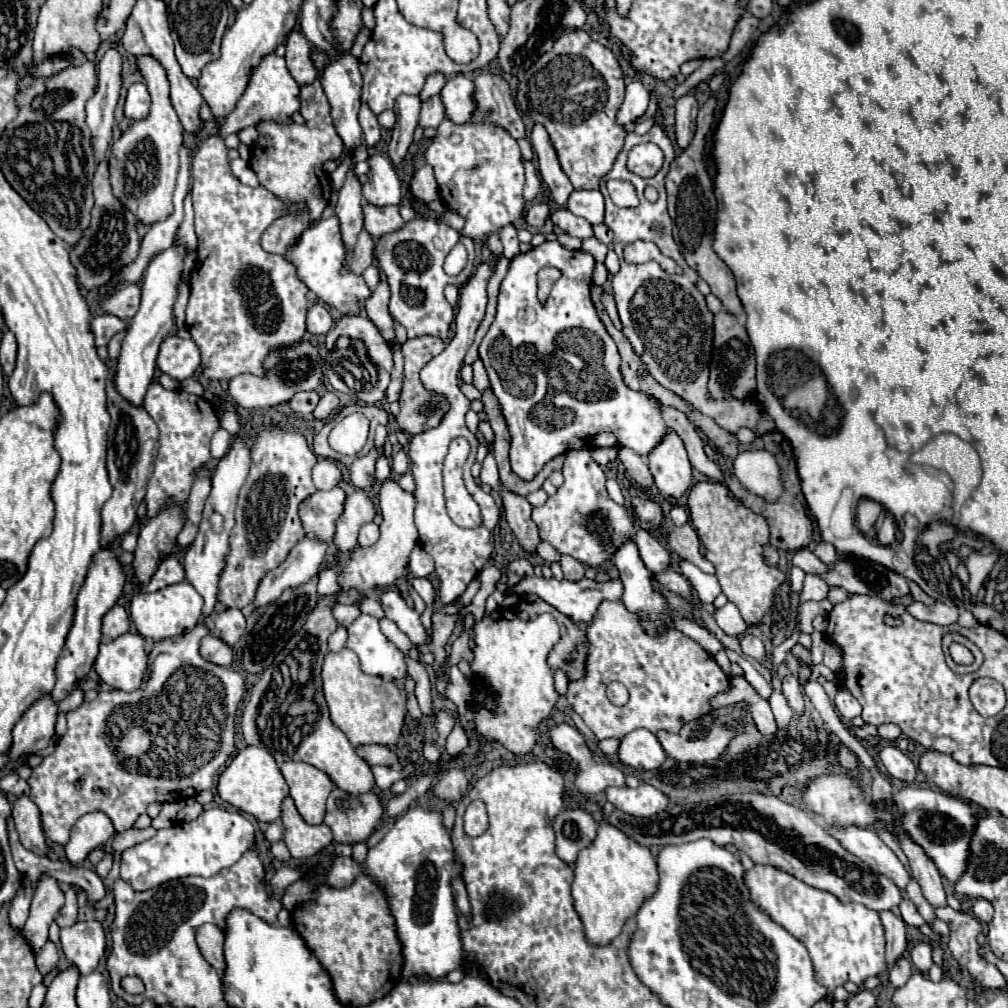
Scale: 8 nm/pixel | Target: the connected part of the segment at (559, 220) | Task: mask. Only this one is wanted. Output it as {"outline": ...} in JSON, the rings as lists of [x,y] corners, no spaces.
{"outline":[[[559,208],[555,212],[551,212],[551,222],[557,224],[563,232],[567,232],[569,236],[575,236],[579,240],[587,240],[593,236],[591,224],[585,218],[579,218],[575,214],[571,214],[567,208]]]}

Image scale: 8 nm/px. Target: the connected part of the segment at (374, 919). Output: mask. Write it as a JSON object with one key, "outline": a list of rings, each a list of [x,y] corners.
{"outline":[[[363,874],[357,876],[357,880],[347,888],[319,888],[319,896],[311,904],[293,912],[293,928],[303,936],[311,952],[329,972],[335,996],[343,1006],[365,1006],[373,1000],[379,1000],[381,996],[389,994],[391,988],[401,980],[403,956],[395,932],[395,920],[389,912],[383,892]]]}

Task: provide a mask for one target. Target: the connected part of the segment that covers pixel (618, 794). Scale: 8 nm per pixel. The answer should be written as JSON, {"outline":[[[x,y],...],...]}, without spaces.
{"outline":[[[649,784],[637,788],[607,788],[607,800],[625,814],[645,818],[667,806],[667,796]]]}

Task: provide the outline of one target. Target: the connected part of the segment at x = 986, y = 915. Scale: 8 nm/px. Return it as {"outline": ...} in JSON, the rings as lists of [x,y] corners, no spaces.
{"outline":[[[983,898],[975,900],[975,904],[973,904],[973,916],[979,922],[987,922],[989,924],[989,920],[993,918],[993,904],[989,900],[983,900]]]}

